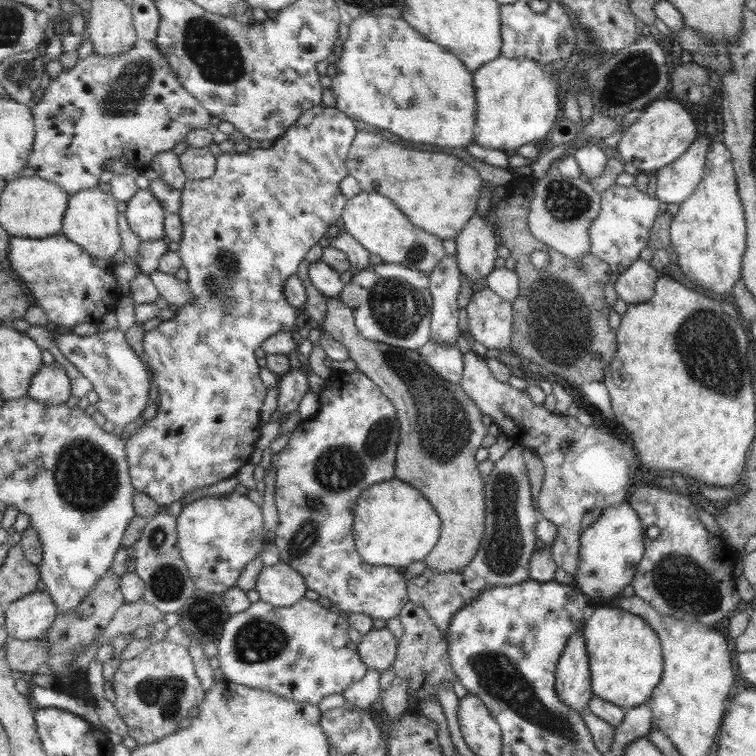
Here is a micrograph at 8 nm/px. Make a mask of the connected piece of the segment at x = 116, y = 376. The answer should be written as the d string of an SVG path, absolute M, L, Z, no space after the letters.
M117 328L110 331L100 330L90 336L78 336L73 332L62 335L58 333L54 336L57 338L58 348L62 350L62 354L95 384L95 391L99 393L97 410L105 415L108 421L126 430L128 424L138 422L142 418L142 414L150 404L150 390L152 390L154 376L146 362L134 352L126 332Z

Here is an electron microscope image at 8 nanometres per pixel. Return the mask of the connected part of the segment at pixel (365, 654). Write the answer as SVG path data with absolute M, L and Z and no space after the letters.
M387 626L383 629L374 629L362 636L359 645L362 660L380 672L386 672L394 666L401 641Z

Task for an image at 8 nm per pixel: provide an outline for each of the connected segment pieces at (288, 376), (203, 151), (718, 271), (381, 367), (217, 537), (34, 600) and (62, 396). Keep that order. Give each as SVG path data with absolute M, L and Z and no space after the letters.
M294 368L282 376L278 397L278 409L281 413L289 415L300 408L304 396L311 391L308 375L303 368Z
M190 146L181 154L181 161L189 179L204 180L217 174L218 157L210 147Z
M723 142L709 144L705 174L694 192L677 206L669 233L678 255L676 262L682 267L684 277L716 294L731 292L741 278L742 257L747 249L747 228L737 193L731 152Z
M330 298L328 302L328 320L317 325L323 333L332 335L351 351L352 360L361 372L366 373L397 406L401 417L402 441L397 456L396 478L420 488L430 496L443 520L443 533L437 547L428 555L425 562L428 568L440 572L460 572L468 569L478 551L485 542L487 529L487 481L482 478L478 468L478 450L484 444L484 438L489 435L489 428L484 424L484 412L478 403L466 394L461 384L446 380L437 370L434 370L420 351L412 351L381 343L362 336L357 326L354 310L346 306L342 300Z
M231 494L206 497L187 504L179 520L179 545L190 574L203 591L225 595L239 584L242 574L268 544L264 510L248 495Z
M48 590L36 591L7 609L9 636L20 640L43 640L59 617L58 604Z
M53 364L40 369L33 380L29 395L40 402L60 406L72 398L73 384L62 365Z

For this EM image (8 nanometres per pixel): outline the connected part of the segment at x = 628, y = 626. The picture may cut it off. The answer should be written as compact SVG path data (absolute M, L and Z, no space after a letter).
M596 605L585 619L583 638L589 654L593 694L624 709L645 704L663 671L661 642L652 627L631 612Z

